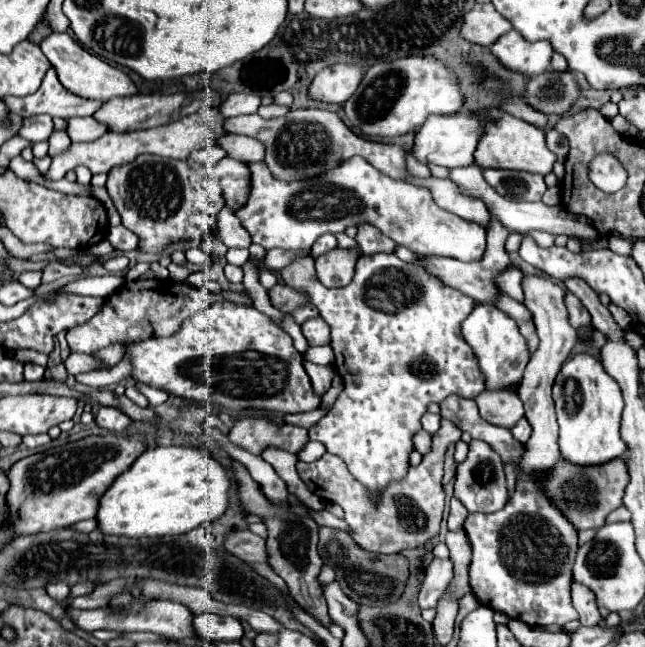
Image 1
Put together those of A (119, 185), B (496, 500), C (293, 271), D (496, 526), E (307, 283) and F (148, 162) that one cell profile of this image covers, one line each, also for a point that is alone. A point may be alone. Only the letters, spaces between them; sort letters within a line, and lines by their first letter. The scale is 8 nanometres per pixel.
A F
B
C E
D

